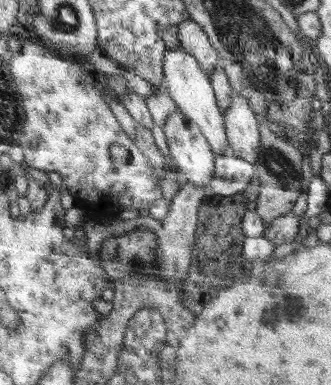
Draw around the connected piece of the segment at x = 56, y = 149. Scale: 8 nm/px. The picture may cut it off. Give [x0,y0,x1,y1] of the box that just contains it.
[9,39,162,223]

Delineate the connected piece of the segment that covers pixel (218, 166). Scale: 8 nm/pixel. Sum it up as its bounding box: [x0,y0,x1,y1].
[208,154,256,196]

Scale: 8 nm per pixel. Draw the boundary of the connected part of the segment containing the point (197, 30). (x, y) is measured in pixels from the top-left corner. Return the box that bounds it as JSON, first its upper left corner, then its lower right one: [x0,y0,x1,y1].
[178,18,220,74]

